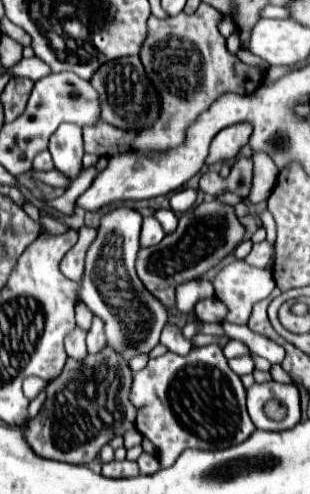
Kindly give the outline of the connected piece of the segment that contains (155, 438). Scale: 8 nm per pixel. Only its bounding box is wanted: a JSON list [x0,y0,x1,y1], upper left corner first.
[129,345,255,469]

